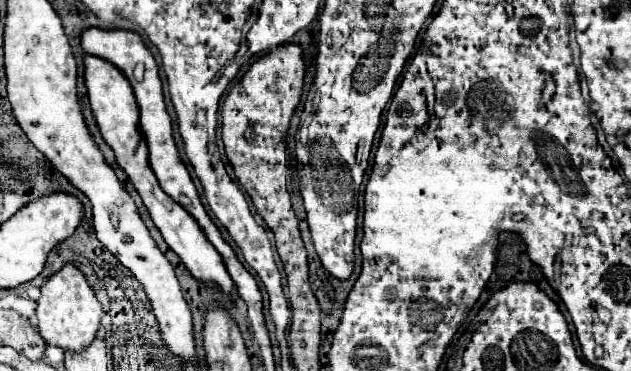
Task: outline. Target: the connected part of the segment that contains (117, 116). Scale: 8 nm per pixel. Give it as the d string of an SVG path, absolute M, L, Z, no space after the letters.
M88 54L84 56L84 64L86 64L86 88L90 96L90 106L98 122L98 128L102 132L102 138L114 150L118 166L128 174L128 178L136 186L144 206L148 208L156 228L162 232L166 244L180 256L184 266L198 282L212 284L218 292L230 296L234 290L234 282L230 274L224 270L224 262L220 262L220 254L216 254L216 248L204 238L204 232L200 230L196 220L182 206L176 206L176 202L172 202L172 198L168 198L164 190L160 190L156 176L152 174L152 168L148 164L148 146L140 128L140 110L132 94L130 82L114 66L108 66L106 62L100 62L98 58L92 58Z

